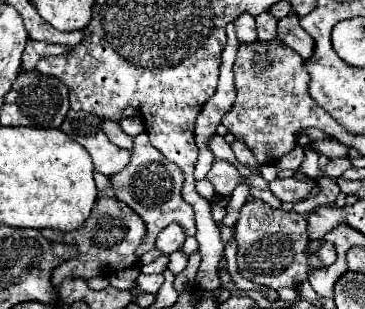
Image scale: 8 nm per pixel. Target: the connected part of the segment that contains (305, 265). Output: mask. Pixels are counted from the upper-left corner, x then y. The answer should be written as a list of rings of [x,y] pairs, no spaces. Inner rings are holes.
[[[253,201],[243,205],[235,231],[237,231],[235,233],[237,265],[239,265],[241,277],[257,285],[267,285],[271,289],[299,287],[303,281],[307,281],[313,269],[309,265],[309,259],[313,255],[317,255],[325,267],[331,265],[337,257],[335,247],[327,241],[321,241],[321,247],[317,251],[307,253],[311,239],[307,235],[307,221],[303,219],[303,215],[293,211],[283,211],[283,209],[271,209],[263,201]]]

